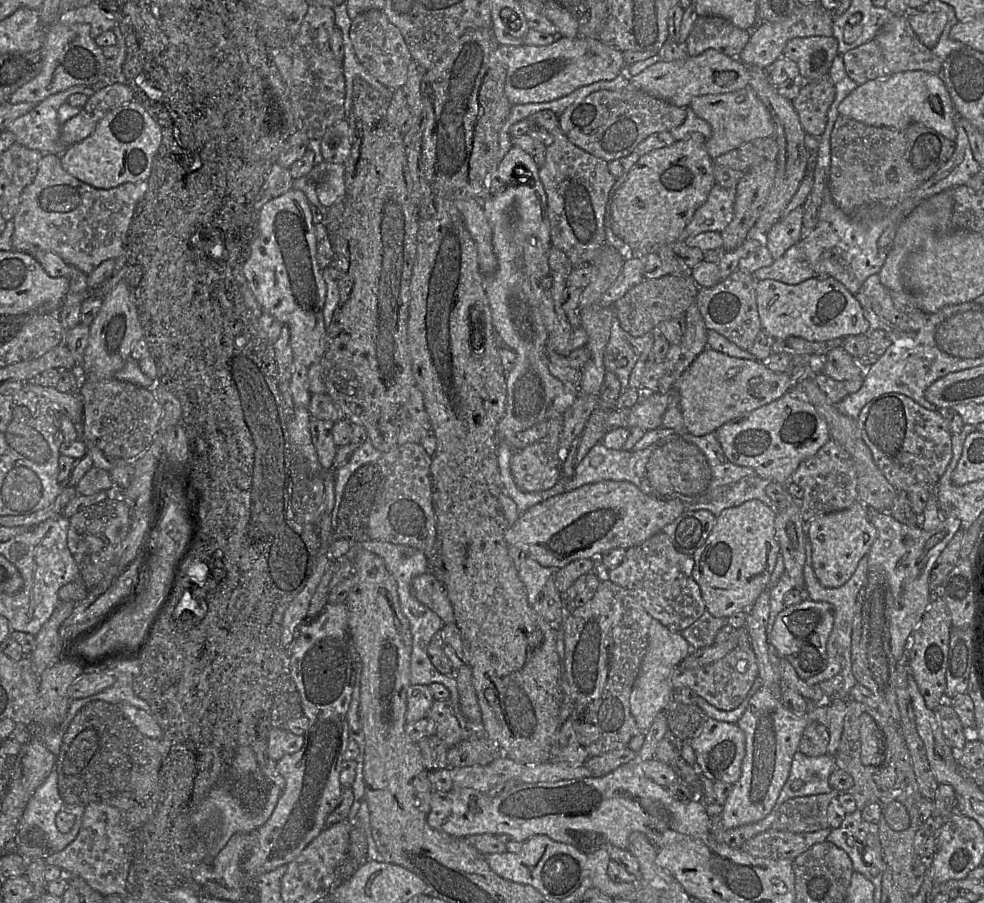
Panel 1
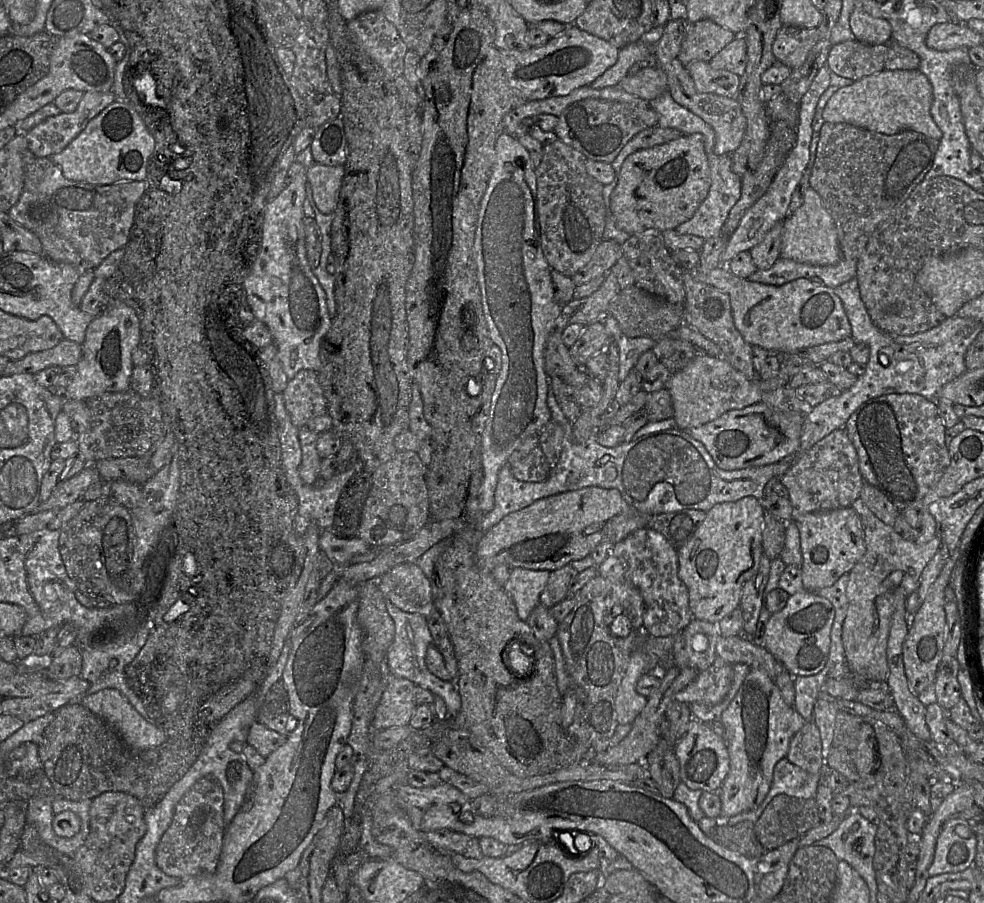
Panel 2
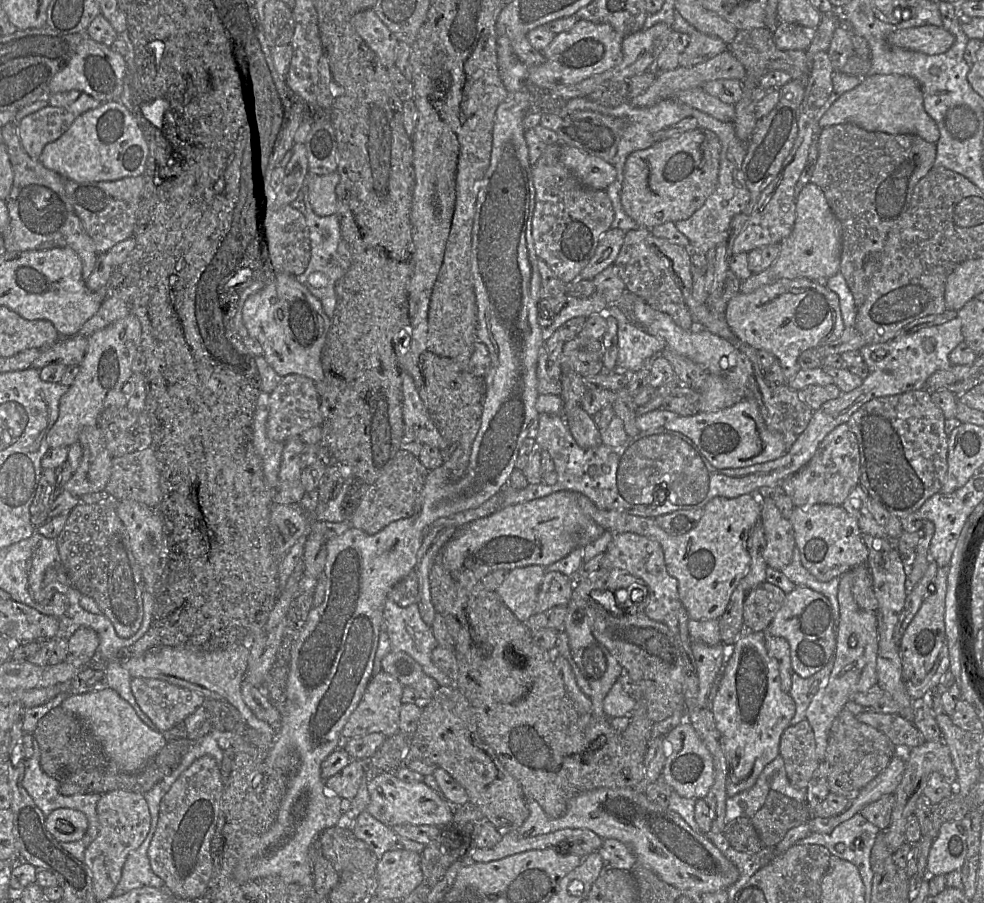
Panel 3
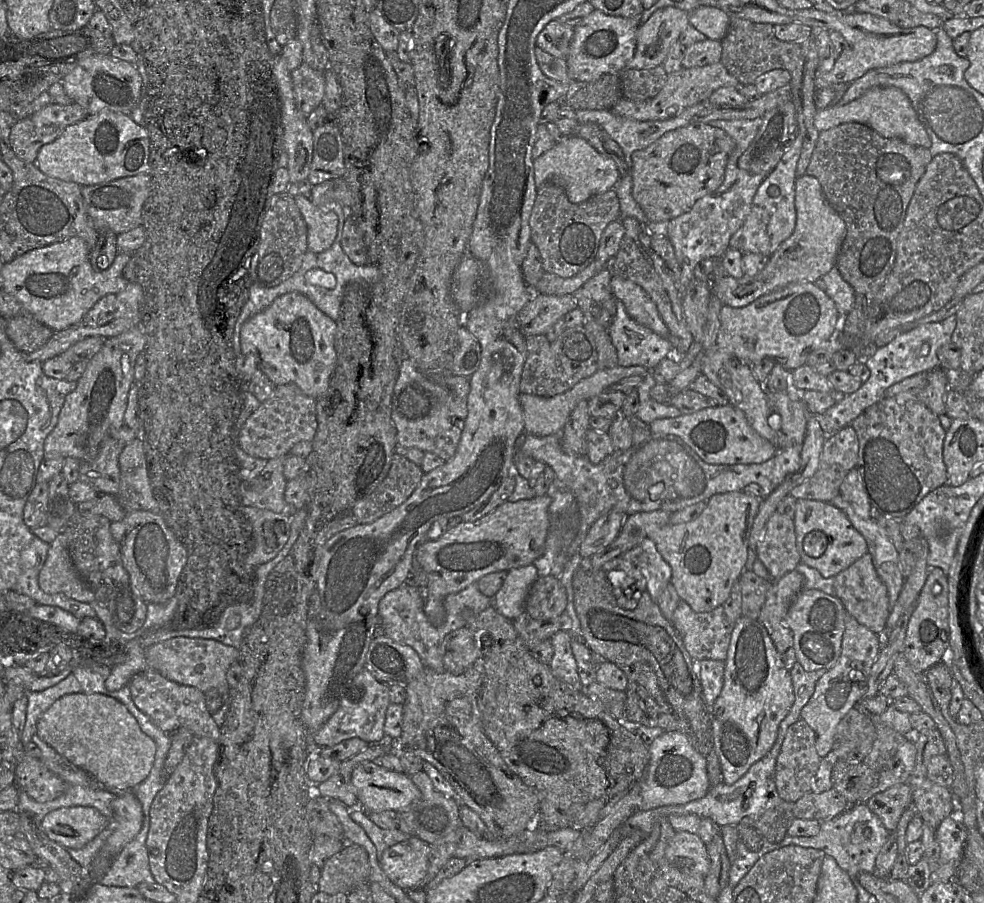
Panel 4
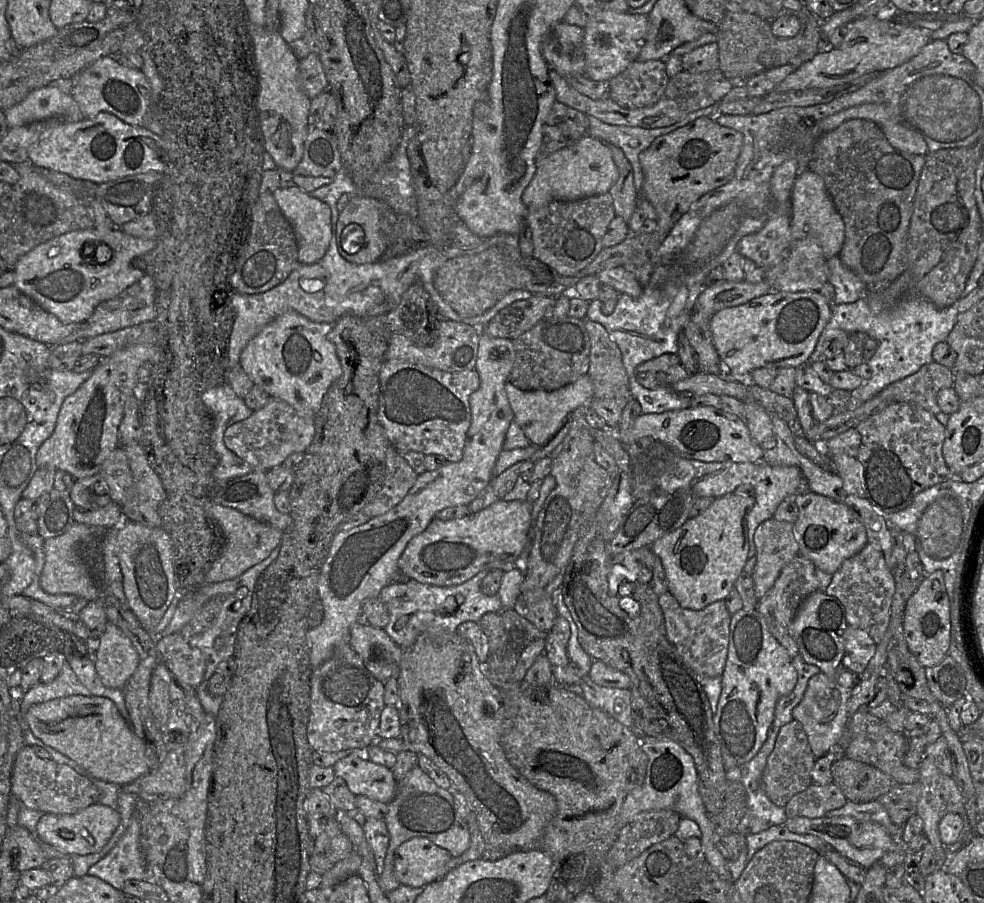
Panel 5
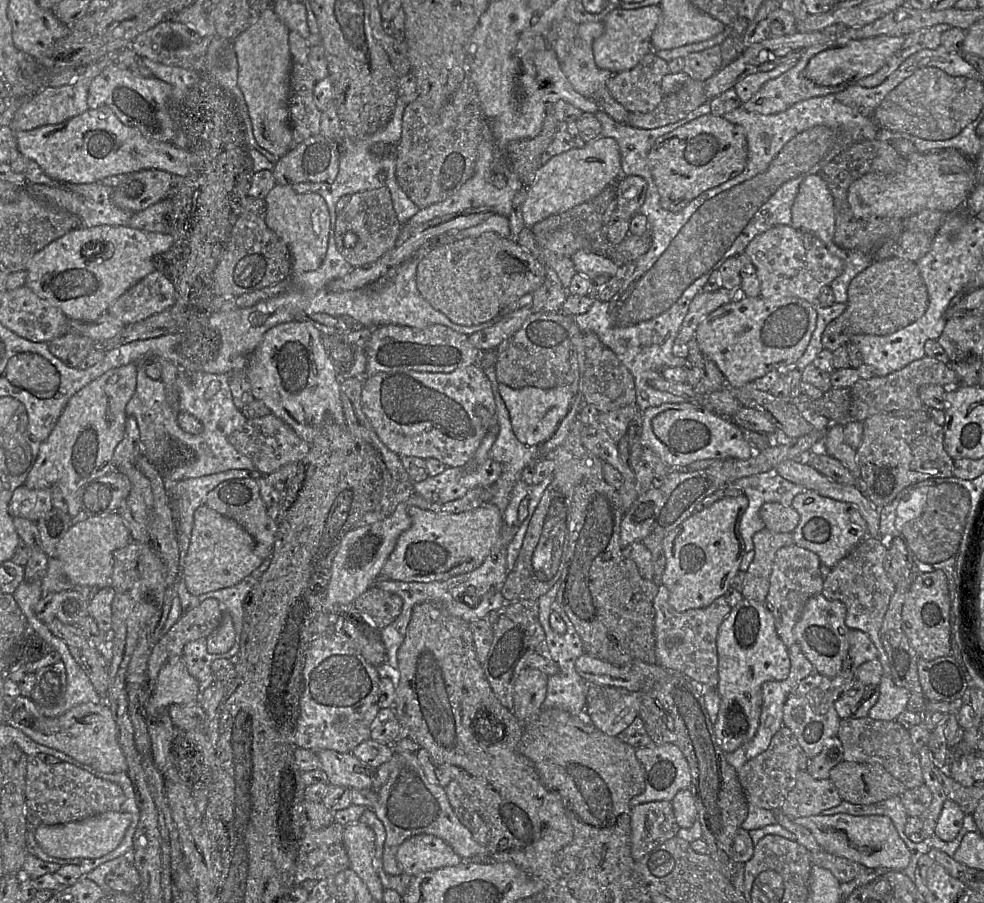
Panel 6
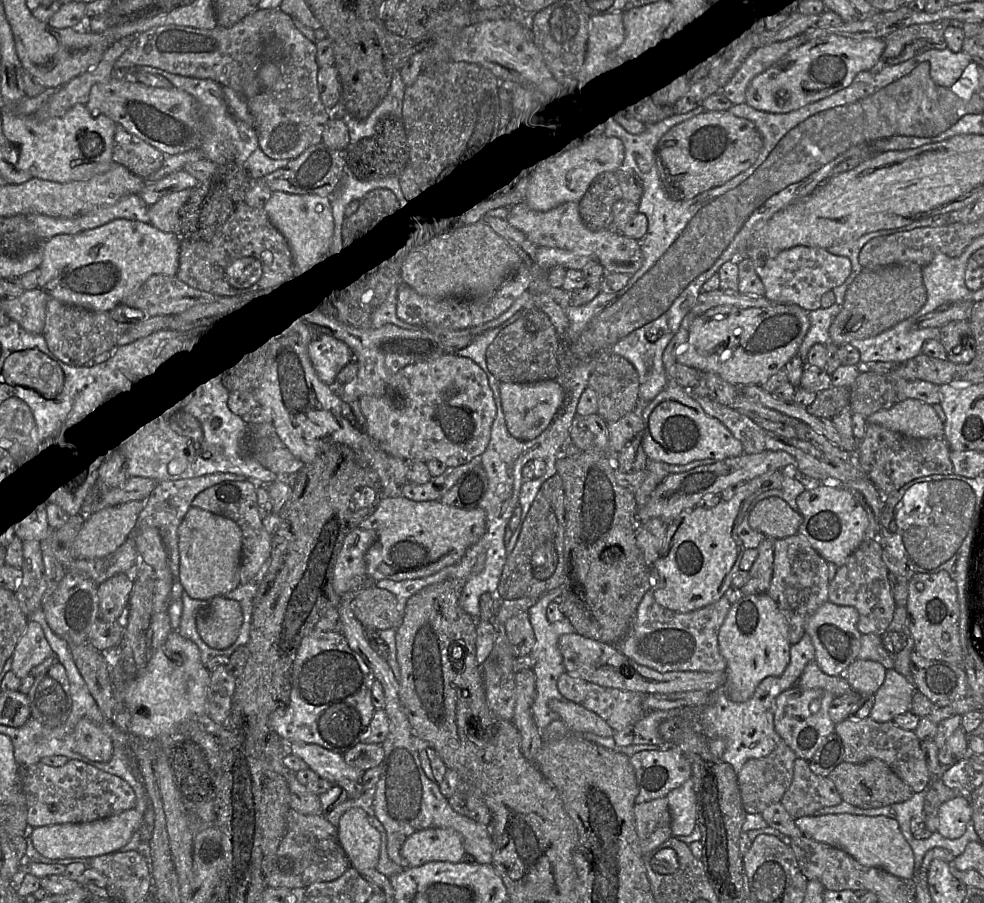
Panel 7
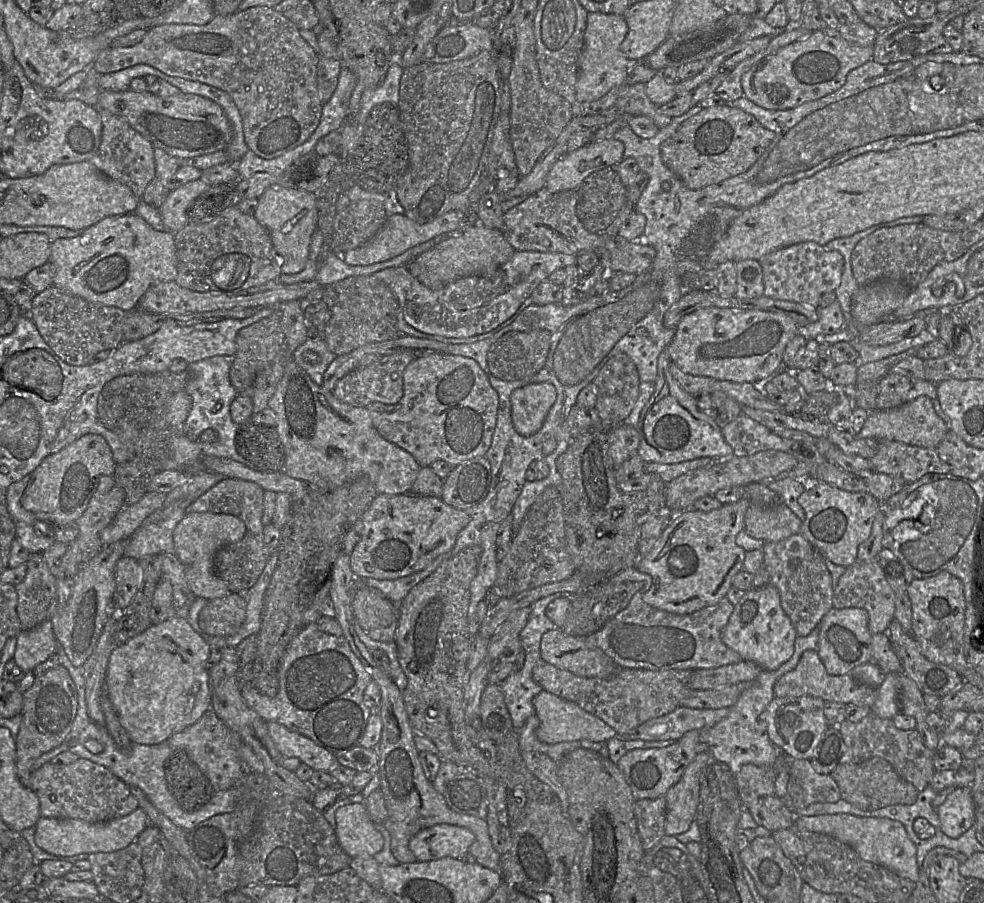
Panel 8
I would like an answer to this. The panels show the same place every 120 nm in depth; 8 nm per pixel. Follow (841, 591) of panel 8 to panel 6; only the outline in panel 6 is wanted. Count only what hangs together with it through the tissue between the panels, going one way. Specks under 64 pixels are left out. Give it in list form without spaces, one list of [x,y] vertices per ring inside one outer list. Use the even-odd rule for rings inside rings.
[[[866,537],[844,559],[832,568],[824,579],[822,594],[828,600],[839,600],[846,605],[845,623],[851,630],[865,632],[878,651],[878,660],[883,675],[891,675],[887,653],[881,640],[881,628],[890,600],[895,592],[895,584],[884,568],[887,543],[881,538]]]

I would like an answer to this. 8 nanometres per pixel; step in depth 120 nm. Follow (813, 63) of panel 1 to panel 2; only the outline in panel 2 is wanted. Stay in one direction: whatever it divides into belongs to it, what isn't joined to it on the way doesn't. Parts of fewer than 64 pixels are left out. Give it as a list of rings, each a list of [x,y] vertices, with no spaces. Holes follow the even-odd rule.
[[[783,25],[777,32],[772,47],[776,62],[791,69],[800,67],[818,39],[817,28]]]

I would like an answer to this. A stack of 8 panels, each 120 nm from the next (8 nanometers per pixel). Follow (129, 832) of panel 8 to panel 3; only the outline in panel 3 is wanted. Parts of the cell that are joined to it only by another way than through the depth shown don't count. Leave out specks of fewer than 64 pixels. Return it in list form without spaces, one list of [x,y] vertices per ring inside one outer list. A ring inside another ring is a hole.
[[[58,808],[46,816],[45,825],[58,842],[74,842],[84,836],[88,828],[88,821],[81,811]]]

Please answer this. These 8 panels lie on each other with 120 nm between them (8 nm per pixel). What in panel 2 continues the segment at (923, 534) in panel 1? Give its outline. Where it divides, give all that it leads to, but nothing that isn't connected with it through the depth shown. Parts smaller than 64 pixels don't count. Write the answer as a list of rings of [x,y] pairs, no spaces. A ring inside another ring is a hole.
[[[859,497],[851,507],[859,514],[866,553],[848,573],[848,608],[843,623],[842,641],[847,665],[854,676],[869,682],[885,682],[888,677],[887,642],[894,613],[894,593],[905,590],[907,597],[917,589],[921,574],[942,546],[940,537],[924,545],[902,538],[893,526],[881,521]]]

